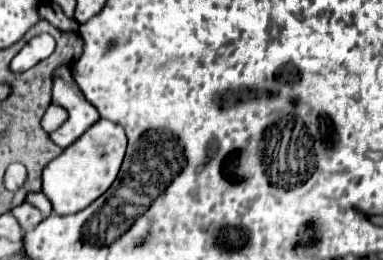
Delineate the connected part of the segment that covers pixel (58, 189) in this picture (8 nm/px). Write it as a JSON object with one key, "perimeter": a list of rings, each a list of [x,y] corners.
{"perimeter":[[[98,119],[88,131],[84,131],[72,145],[68,145],[56,159],[52,159],[42,171],[42,193],[52,203],[52,213],[70,215],[78,213],[96,201],[116,179],[126,153],[126,135],[118,123]]]}

